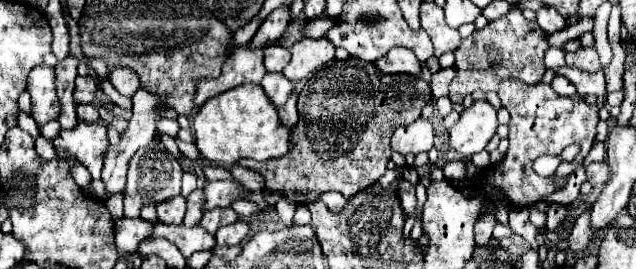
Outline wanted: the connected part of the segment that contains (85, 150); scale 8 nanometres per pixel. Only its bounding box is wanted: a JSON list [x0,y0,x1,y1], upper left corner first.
[54,121,108,179]

